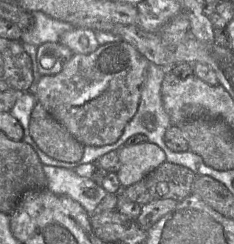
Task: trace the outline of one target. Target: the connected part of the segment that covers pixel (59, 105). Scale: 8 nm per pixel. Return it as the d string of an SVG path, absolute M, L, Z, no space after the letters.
M126 41L100 45L90 54L74 54L56 75L42 76L36 97L83 145L110 145L120 138L138 110L148 66L149 61Z

